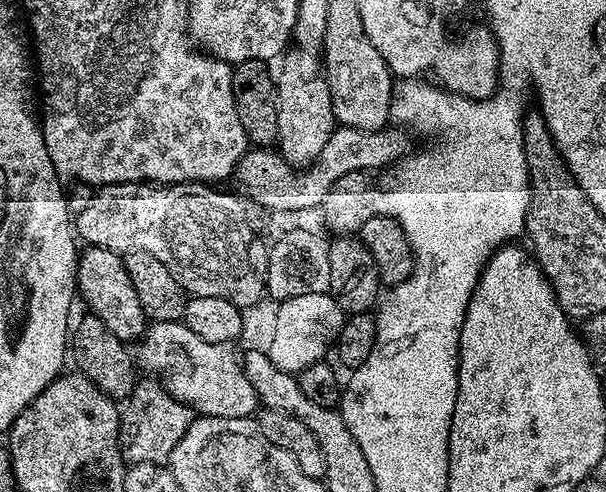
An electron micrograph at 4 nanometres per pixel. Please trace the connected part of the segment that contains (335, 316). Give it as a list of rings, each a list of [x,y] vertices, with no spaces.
[[[329,293],[305,294],[282,300],[276,307],[273,333],[267,345],[267,352],[273,365],[282,372],[297,375],[309,365],[320,362],[329,347],[339,338],[347,317]]]

